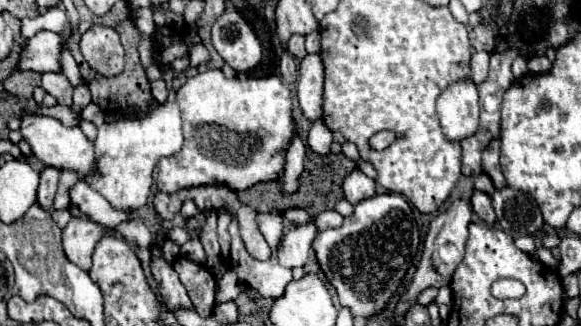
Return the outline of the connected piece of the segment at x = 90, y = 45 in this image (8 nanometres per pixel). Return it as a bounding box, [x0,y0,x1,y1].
[81,25,123,77]

